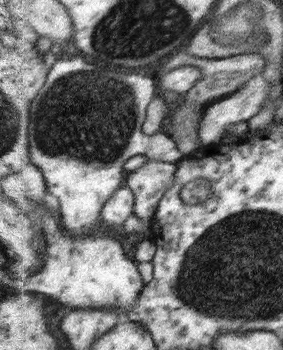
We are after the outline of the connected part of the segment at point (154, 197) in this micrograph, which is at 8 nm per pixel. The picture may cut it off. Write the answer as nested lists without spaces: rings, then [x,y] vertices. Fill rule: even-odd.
[[[149,159],[142,168],[127,172],[125,186],[132,189],[135,194],[134,212],[138,218],[153,218],[157,214],[159,203],[164,198],[165,193],[169,190],[175,180],[178,165],[164,162],[162,160]]]

